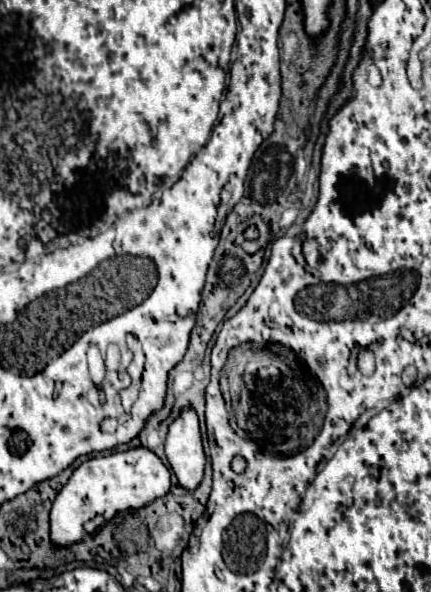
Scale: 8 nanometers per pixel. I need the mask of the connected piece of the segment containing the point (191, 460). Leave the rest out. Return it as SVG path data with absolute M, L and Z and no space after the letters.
M192 407L182 409L182 413L170 423L164 451L178 483L186 489L196 489L204 477L206 455L198 415Z

